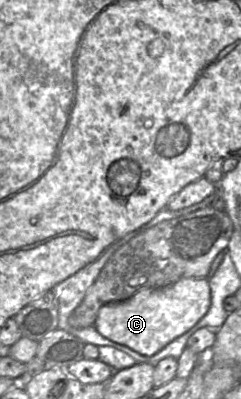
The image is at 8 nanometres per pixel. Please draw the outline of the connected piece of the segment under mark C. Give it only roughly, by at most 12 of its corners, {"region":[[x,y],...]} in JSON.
{"region":[[182,278],[103,305],[103,337],[151,356],[210,305]]}

